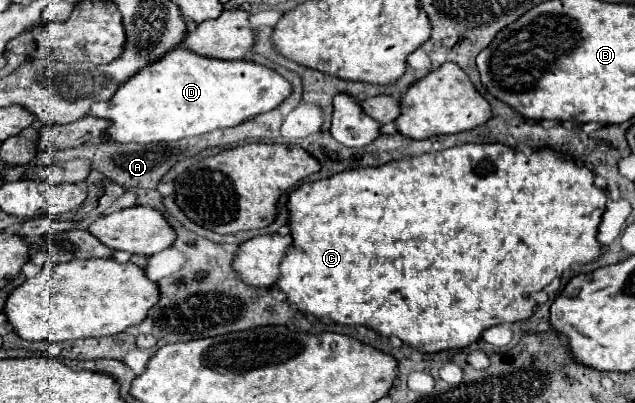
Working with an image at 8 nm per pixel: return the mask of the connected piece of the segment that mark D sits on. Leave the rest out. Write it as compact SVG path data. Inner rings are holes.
M178 46L122 84L110 102L94 104L90 114L112 120L106 138L114 142L174 142L242 124L252 116L278 108L290 94L292 84L268 66L252 60L204 58Z

